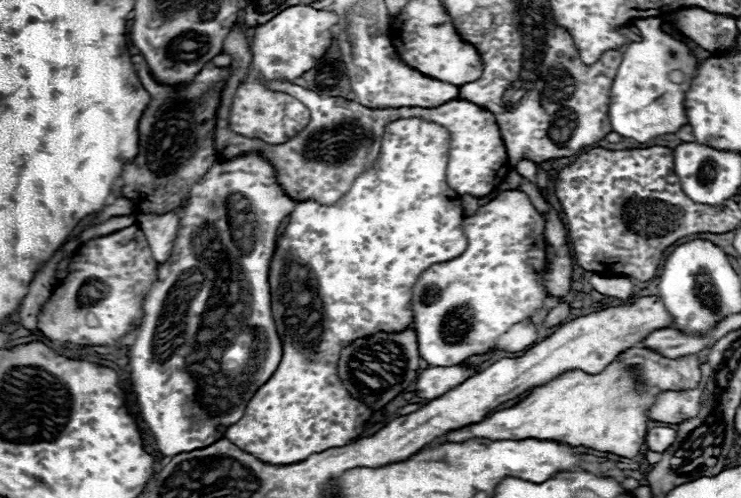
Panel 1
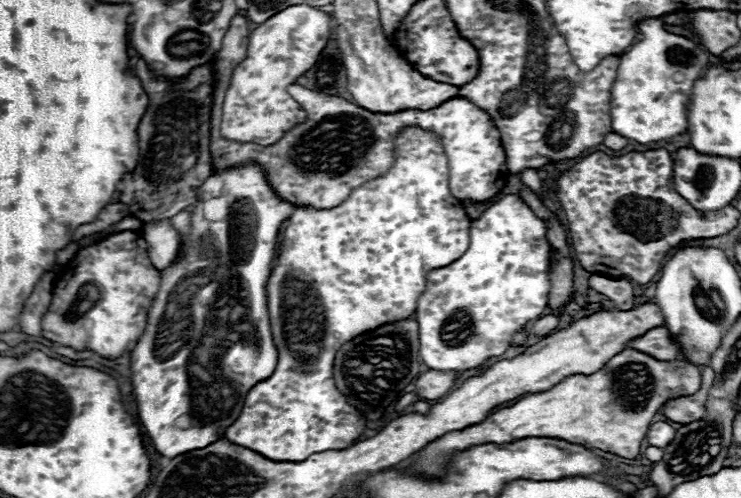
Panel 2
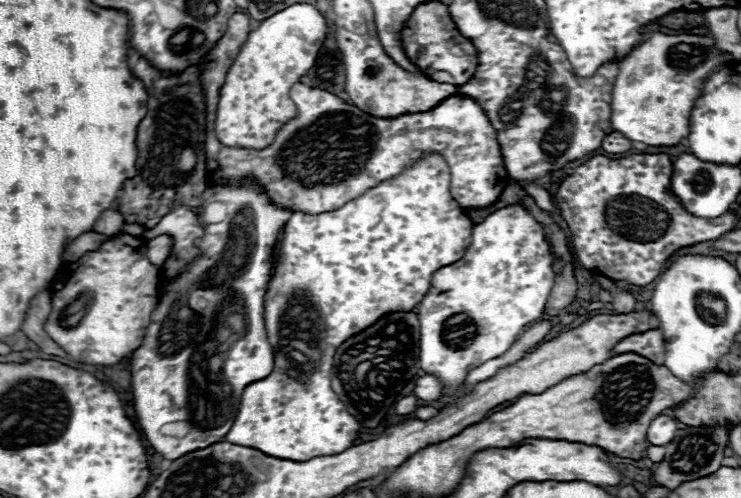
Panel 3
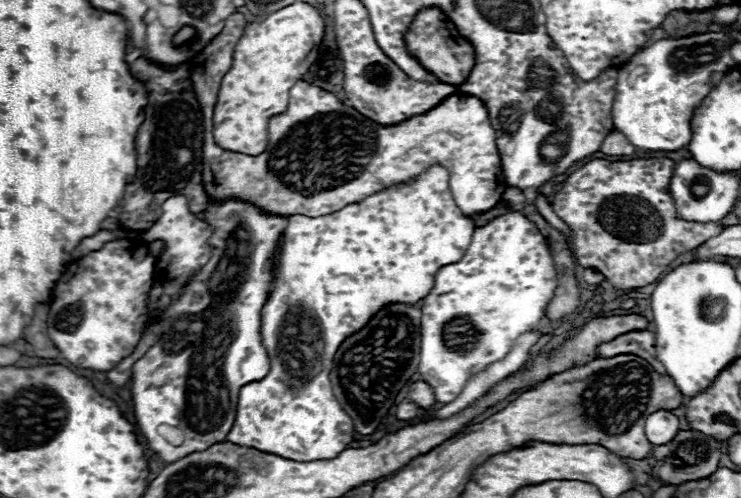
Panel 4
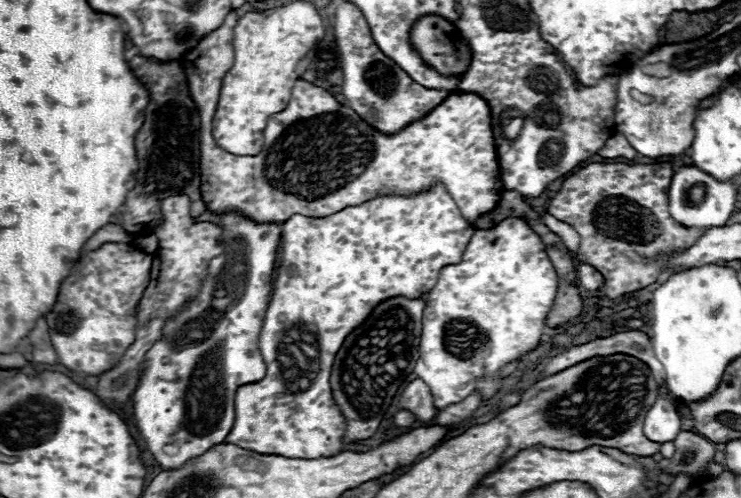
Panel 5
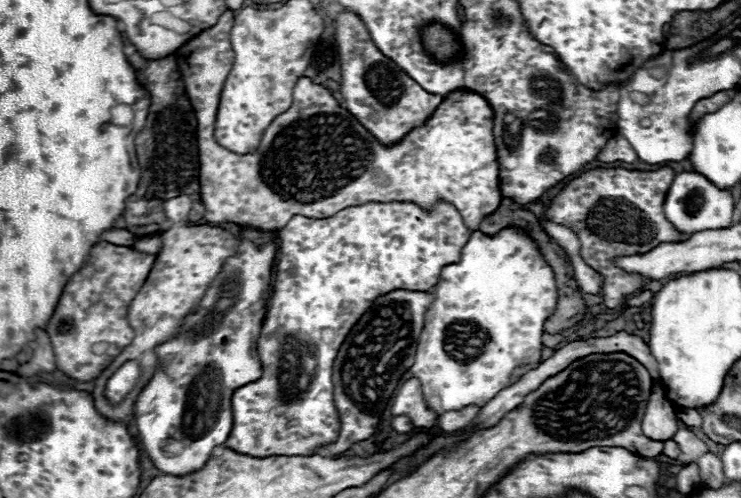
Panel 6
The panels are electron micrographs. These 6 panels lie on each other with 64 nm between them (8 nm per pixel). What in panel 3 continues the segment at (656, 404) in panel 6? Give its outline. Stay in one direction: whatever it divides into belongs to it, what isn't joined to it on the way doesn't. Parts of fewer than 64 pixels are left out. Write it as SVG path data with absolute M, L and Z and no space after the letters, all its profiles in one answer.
M658 414L648 426L648 442L654 446L664 446L676 436L676 430L678 430L678 420L666 414Z

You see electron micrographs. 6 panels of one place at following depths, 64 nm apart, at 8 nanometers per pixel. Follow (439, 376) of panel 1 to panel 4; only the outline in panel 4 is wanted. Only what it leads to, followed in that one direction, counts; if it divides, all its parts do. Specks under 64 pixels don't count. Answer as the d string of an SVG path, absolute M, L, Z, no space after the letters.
M418 380L410 386L410 392L408 392L408 398L422 410L432 410L436 398L434 398L434 390L424 382L424 380Z

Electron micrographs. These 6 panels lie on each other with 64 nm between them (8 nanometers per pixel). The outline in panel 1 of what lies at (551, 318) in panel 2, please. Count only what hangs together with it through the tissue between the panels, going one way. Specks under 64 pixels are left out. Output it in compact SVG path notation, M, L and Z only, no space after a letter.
M560 302L556 308L552 308L552 310L546 314L546 318L544 318L544 326L546 326L546 328L552 328L552 326L558 326L558 324L562 324L562 320L566 320L568 312L570 312L568 304Z

